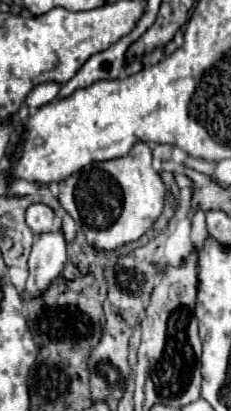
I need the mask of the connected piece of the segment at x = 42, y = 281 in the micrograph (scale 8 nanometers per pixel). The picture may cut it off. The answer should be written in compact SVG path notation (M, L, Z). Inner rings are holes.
M48 232L34 238L34 246L28 258L28 298L38 298L50 288L50 282L58 278L66 264L66 242L62 232Z

